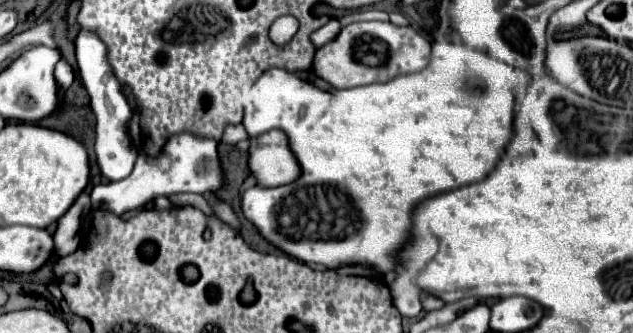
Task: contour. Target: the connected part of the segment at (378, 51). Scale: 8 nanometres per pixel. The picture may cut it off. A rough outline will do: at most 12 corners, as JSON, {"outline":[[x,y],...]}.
{"outline":[[411,25],[343,27],[311,69],[349,89],[421,71],[431,43]]}

